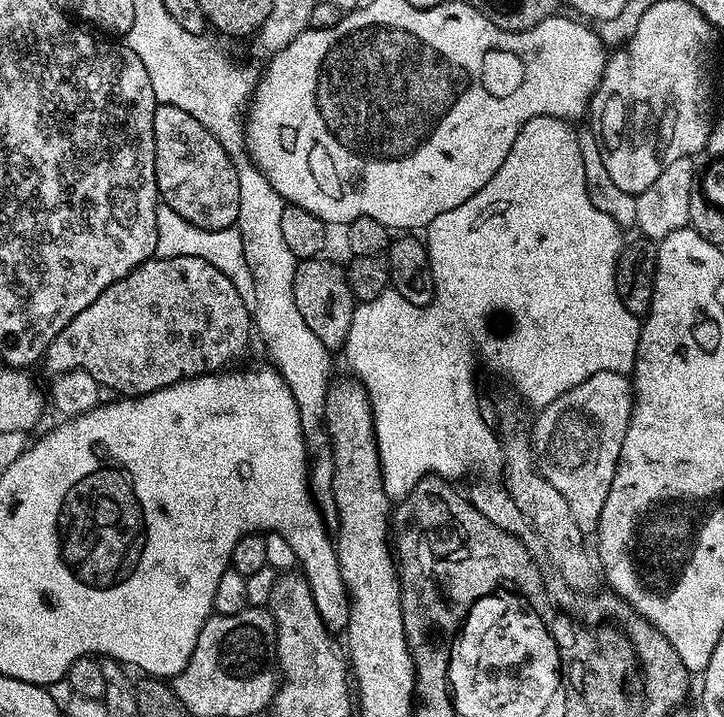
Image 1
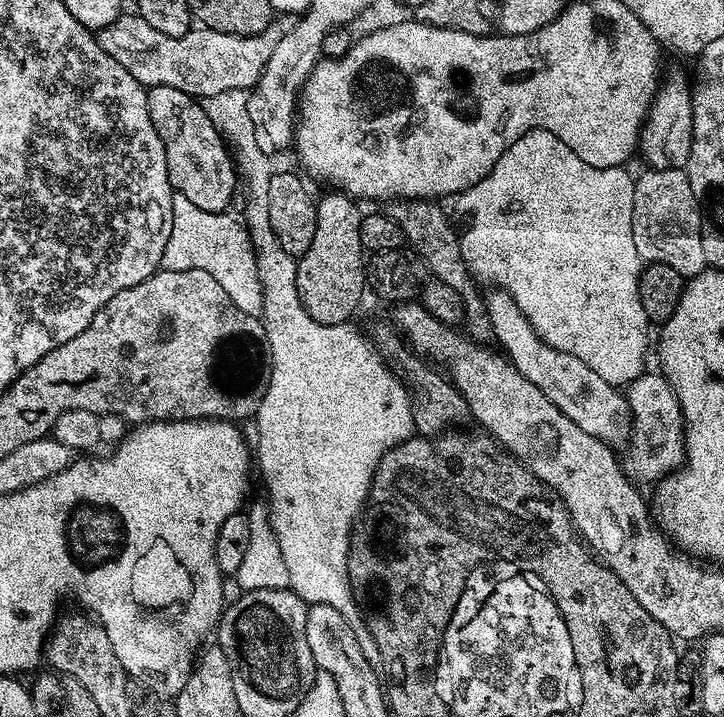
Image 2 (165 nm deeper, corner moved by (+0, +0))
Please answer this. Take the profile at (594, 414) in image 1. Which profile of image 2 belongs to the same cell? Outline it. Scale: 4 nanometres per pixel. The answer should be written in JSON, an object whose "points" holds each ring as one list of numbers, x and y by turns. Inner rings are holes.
{"points":[[648,370,627,385,626,399,630,413,630,443,628,457,622,460,624,471,633,482,659,481,684,463,684,415,678,398,663,374]]}

